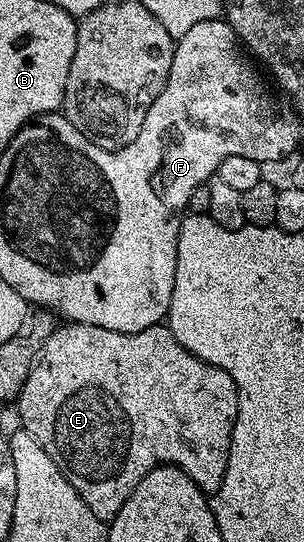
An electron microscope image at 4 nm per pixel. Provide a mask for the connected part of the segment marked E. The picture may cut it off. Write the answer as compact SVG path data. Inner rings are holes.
M68 321L57 326L56 332L49 337L46 345L41 349L35 365L32 366L30 377L26 377L26 385L20 394L18 406L20 406L19 426L22 430L30 433L30 437L34 437L34 441L38 441L38 445L42 445L42 449L46 449L46 453L50 453L50 461L54 461L54 465L58 465L62 477L66 477L66 481L70 481L70 485L74 485L78 497L82 497L82 501L86 501L90 513L94 513L94 517L110 521L118 513L118 509L122 509L122 505L126 505L130 493L134 493L134 489L138 489L142 477L146 477L155 467L161 465L181 467L196 482L201 491L215 493L222 485L222 477L228 468L230 441L238 413L238 393L230 373L190 354L174 337L174 333L167 325L142 329L138 333L118 333L110 329L102 329L98 325Z

